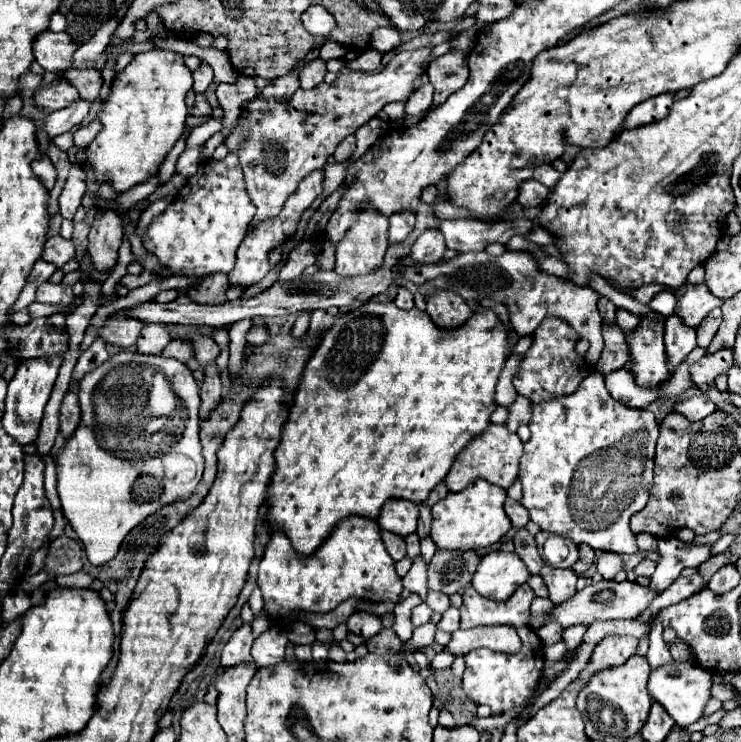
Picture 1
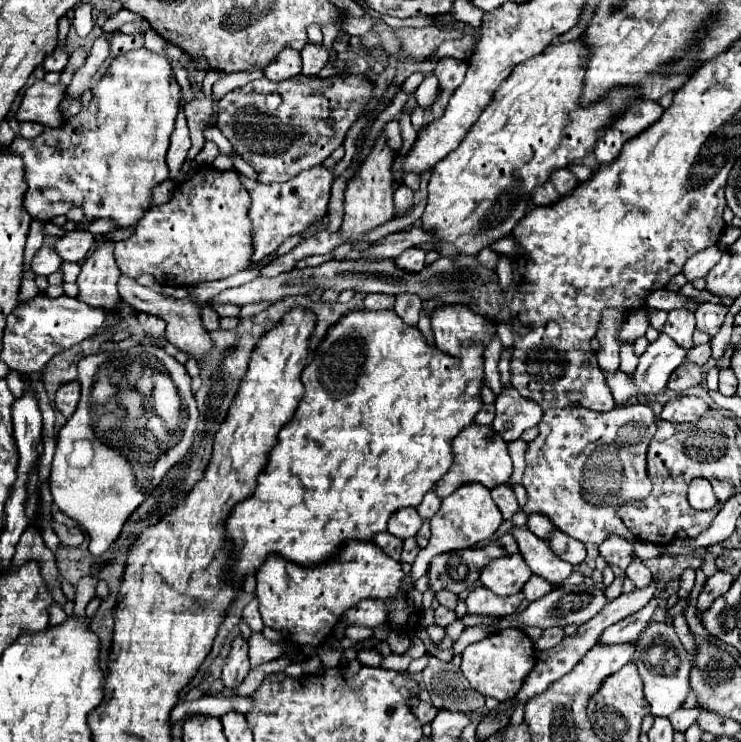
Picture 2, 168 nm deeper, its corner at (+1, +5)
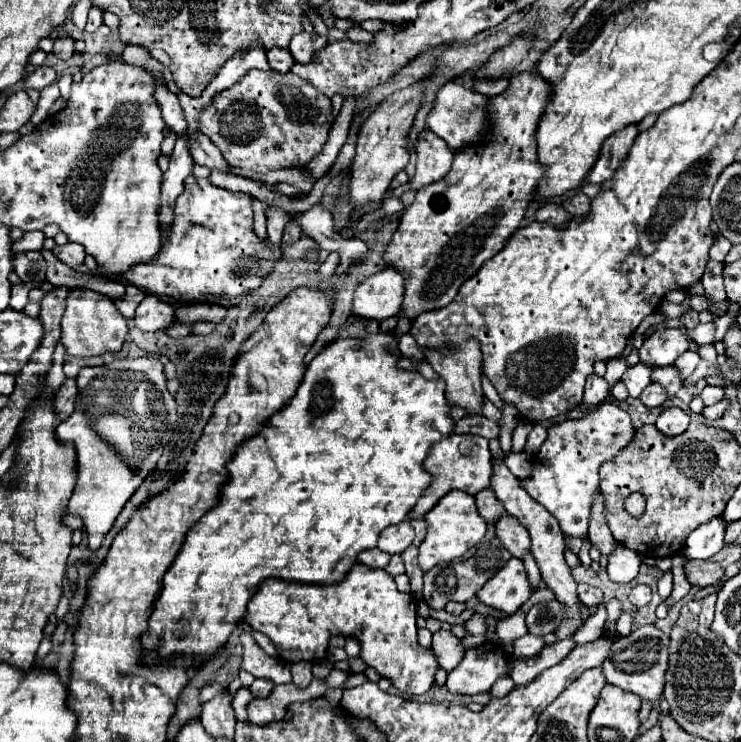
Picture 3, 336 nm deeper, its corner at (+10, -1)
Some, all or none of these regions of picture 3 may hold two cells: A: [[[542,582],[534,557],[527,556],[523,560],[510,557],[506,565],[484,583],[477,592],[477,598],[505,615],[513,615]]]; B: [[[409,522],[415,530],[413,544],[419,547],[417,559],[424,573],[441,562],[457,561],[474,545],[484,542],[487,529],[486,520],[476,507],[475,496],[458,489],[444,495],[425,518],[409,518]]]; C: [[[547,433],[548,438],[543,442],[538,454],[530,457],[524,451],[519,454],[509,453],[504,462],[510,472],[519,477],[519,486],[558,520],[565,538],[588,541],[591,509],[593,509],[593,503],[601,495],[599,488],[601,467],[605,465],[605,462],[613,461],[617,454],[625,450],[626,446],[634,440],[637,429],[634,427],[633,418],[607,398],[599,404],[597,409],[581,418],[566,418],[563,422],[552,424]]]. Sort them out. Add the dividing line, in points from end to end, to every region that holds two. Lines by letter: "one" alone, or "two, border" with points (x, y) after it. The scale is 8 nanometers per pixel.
A: two, border (523, 560), (525, 576), (533, 590)
B: two, border (425, 518), (426, 533), (419, 546)
C: two, border (531, 457), (530, 472), (519, 479)

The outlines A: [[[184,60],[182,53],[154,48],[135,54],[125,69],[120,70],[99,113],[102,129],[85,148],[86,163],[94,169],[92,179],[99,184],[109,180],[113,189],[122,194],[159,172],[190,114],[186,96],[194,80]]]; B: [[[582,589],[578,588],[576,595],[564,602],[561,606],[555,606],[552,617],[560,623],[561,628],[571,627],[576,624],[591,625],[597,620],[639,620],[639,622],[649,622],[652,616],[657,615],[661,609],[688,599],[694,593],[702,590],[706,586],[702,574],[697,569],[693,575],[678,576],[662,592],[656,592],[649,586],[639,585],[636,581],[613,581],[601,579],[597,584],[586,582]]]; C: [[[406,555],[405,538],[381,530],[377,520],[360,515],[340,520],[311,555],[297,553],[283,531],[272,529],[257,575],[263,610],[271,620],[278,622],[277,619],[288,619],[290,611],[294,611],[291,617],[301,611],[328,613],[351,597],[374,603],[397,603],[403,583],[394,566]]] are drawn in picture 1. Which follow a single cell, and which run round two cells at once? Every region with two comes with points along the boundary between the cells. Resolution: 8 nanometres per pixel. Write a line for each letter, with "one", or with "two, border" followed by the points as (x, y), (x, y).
A: one
B: two, border (659, 592), (651, 604), (637, 617), (638, 619)
C: two, border (381, 530), (380, 539), (394, 562)

